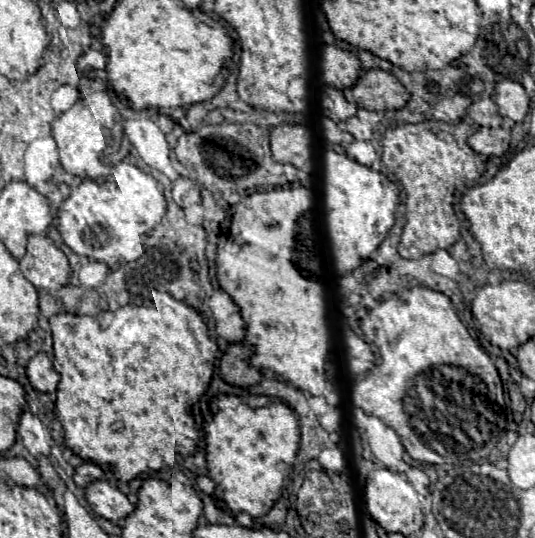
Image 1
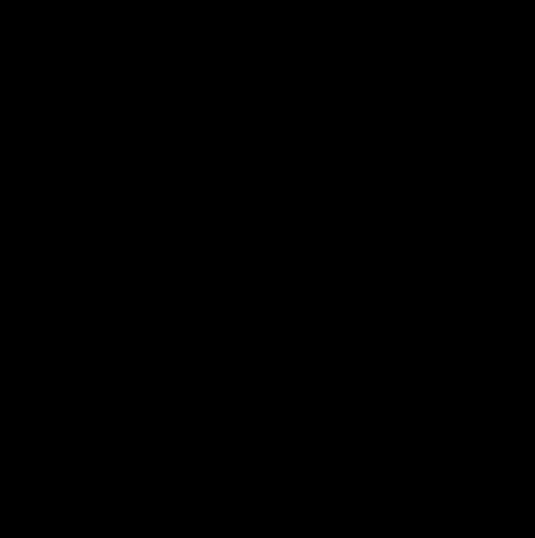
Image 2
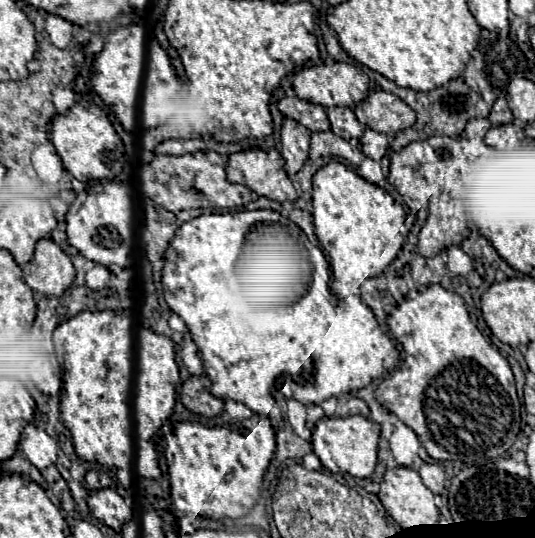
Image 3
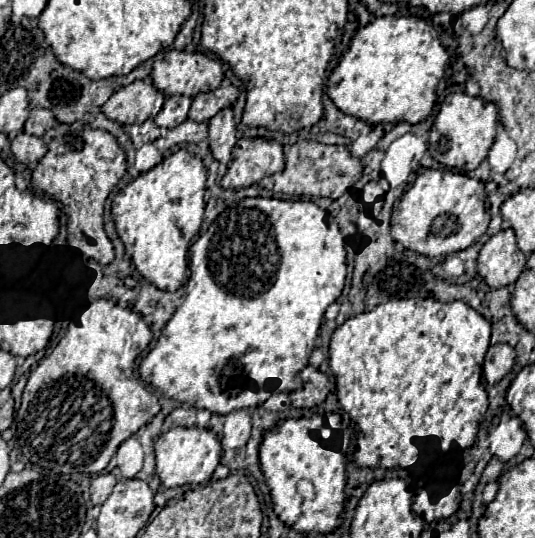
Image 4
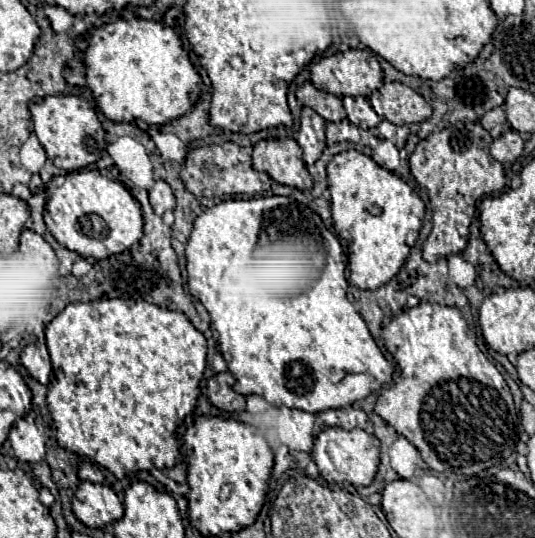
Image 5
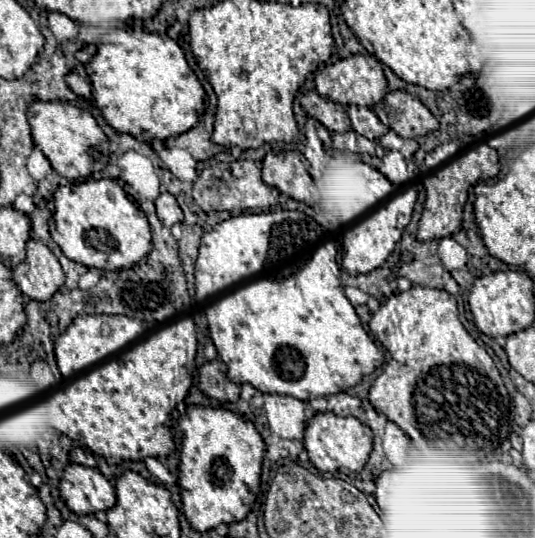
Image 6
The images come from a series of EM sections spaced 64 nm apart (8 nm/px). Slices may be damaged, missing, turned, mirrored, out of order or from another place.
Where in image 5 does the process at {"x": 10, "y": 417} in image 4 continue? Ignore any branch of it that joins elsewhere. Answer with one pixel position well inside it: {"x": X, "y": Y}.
{"x": 529, "y": 417}

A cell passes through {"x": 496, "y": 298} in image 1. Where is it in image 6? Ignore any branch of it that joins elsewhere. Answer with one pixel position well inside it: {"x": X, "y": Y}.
{"x": 502, "y": 302}

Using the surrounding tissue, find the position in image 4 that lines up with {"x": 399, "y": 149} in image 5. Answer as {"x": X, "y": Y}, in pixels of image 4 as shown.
{"x": 135, "y": 149}

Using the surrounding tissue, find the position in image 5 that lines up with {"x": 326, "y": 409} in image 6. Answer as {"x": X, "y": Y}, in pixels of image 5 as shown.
{"x": 334, "y": 422}

